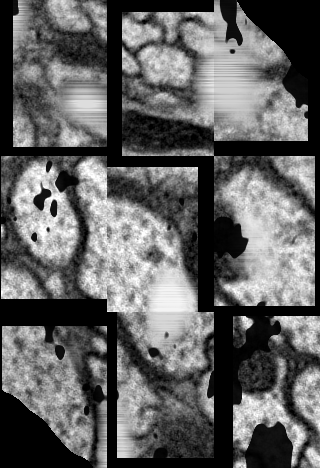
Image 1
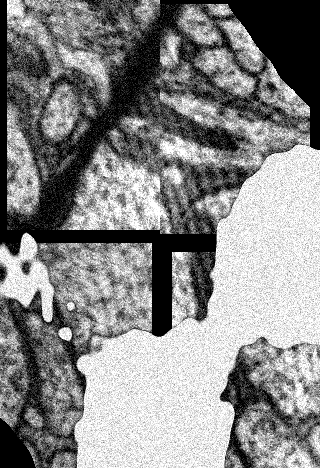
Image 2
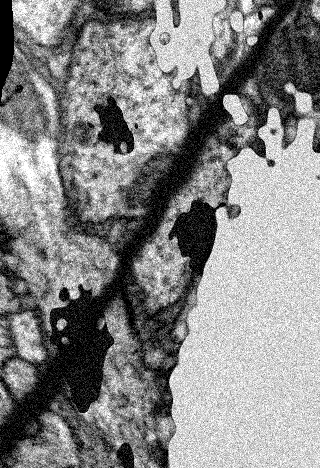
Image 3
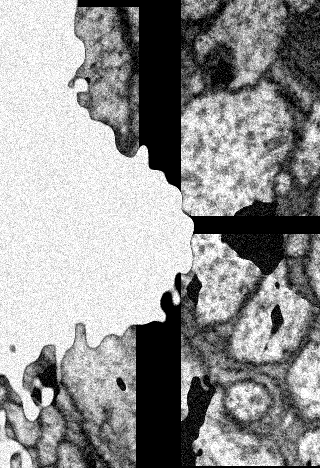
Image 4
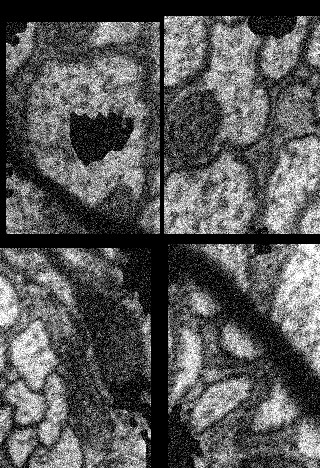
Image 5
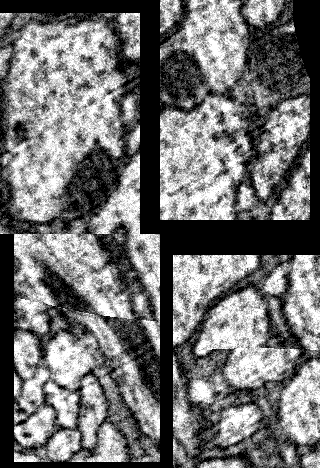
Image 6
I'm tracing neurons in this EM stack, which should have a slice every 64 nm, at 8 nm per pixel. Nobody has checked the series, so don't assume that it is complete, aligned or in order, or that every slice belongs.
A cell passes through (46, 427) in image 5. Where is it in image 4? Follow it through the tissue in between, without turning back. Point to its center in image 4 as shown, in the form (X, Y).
(53, 424)

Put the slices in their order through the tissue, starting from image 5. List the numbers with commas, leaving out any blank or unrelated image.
5, 2, 1, 6, 3, 4

